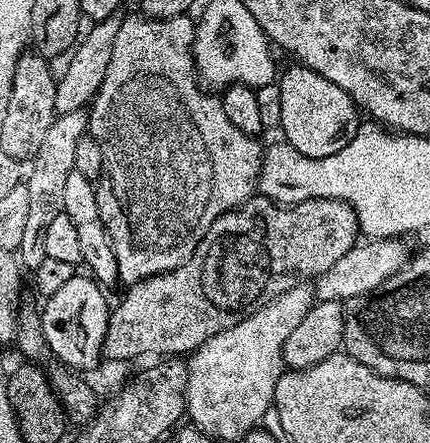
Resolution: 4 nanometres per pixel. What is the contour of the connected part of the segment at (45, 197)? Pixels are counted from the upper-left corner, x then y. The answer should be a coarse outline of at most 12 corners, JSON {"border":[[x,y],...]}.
{"border":[[84,110],[56,116],[34,155],[25,235],[17,256],[33,271],[46,259],[45,227],[64,213],[76,172]]}

